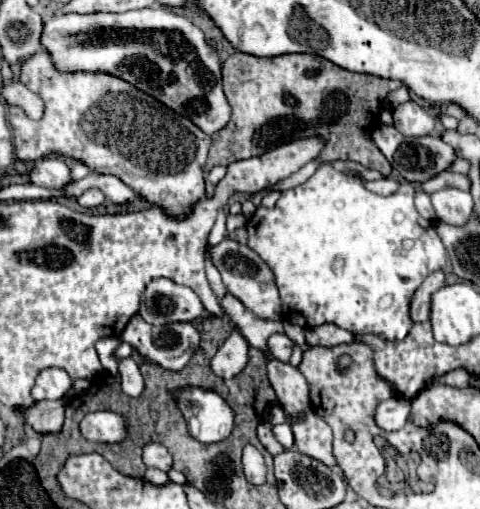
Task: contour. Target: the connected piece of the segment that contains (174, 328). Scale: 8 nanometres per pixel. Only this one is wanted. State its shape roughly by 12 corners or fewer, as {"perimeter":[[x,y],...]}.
{"perimeter":[[131,317],[121,339],[145,359],[183,369],[199,347],[191,323]]}

